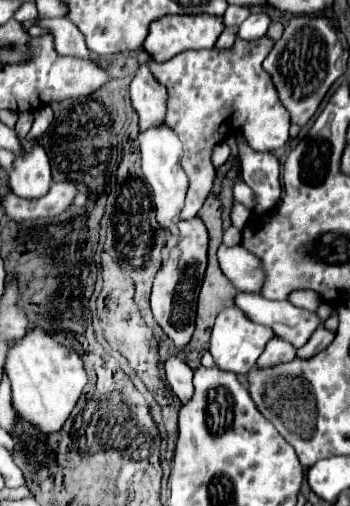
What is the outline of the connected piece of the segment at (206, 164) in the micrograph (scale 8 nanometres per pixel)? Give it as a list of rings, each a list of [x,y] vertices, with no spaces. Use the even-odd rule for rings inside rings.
[[[262,37],[254,43],[242,43],[236,39],[234,47],[228,51],[182,51],[170,61],[148,63],[154,79],[172,91],[166,125],[174,129],[184,145],[182,167],[190,179],[190,187],[180,219],[194,219],[204,205],[216,175],[216,169],[210,161],[212,147],[224,141],[230,133],[242,131],[254,151],[275,151],[278,152],[278,158],[288,154],[290,117],[286,115],[286,109],[274,91],[270,75],[262,69],[262,61],[270,53],[272,45],[274,41],[268,37]]]

